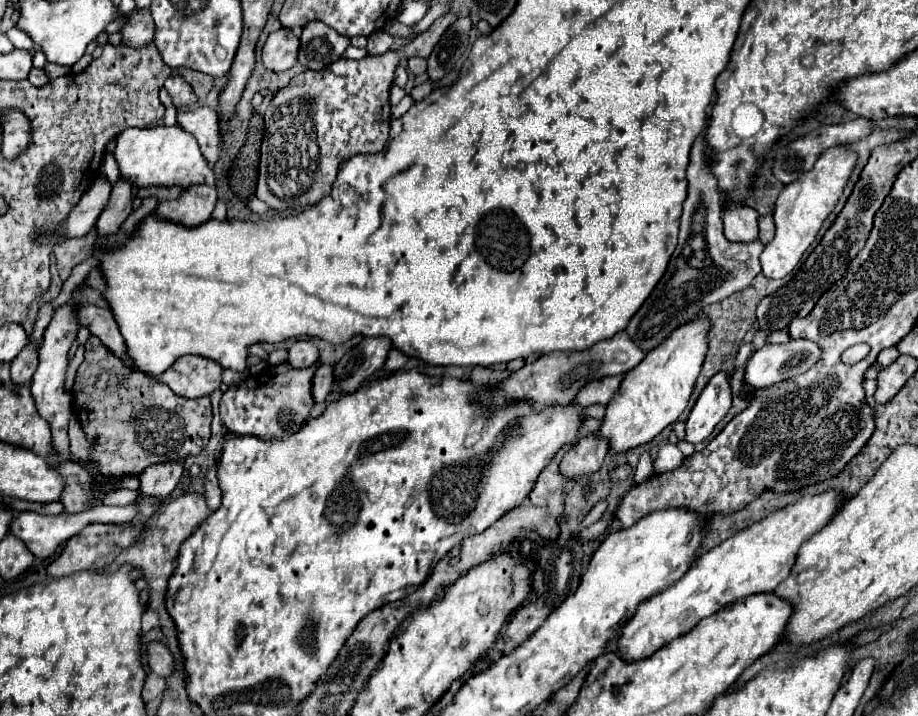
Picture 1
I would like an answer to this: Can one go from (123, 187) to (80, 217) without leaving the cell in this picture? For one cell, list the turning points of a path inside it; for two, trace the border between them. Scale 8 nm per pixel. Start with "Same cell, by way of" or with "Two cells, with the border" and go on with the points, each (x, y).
Two cells, with the border (95, 227), (97, 220), (100, 218), (100, 215), (102, 214), (102, 211), (105, 210), (107, 204), (109, 203), (112, 186)

